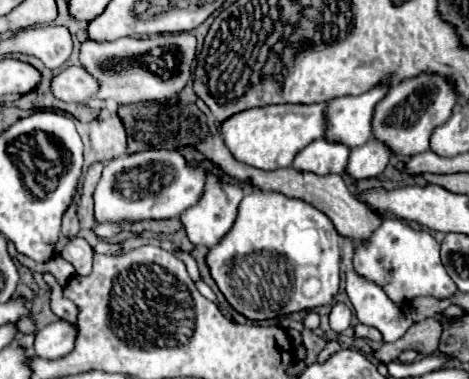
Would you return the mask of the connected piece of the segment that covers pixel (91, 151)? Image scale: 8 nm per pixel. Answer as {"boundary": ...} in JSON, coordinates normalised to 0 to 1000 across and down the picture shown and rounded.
{"boundary":[[[252,296],[213,301],[213,311],[188,327],[156,314],[179,375],[179,422],[226,427],[235,417],[273,406],[269,338],[260,332],[260,311],[252,311]]]}

